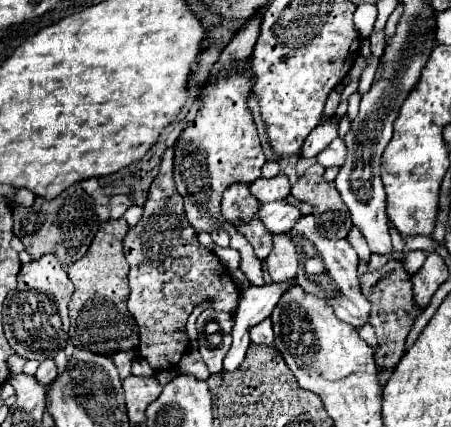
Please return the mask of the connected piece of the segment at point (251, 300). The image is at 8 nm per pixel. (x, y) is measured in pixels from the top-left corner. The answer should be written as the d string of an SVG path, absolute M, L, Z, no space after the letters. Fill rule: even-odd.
M296 279L290 283L270 283L270 285L262 285L262 287L250 285L248 289L242 291L240 303L238 303L238 313L234 315L232 347L224 357L224 371L234 371L236 367L240 367L240 363L244 361L246 349L250 345L250 337L248 337L250 329L272 313L280 295L294 283L296 283Z

